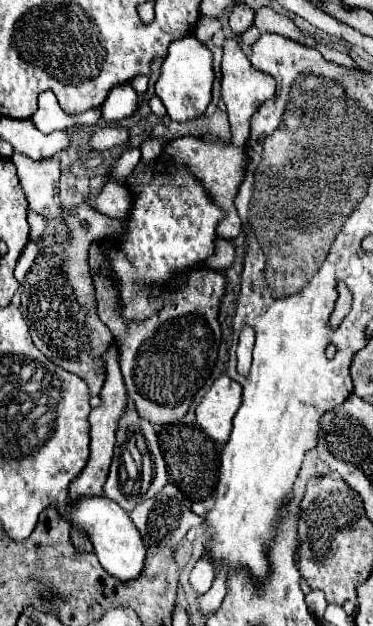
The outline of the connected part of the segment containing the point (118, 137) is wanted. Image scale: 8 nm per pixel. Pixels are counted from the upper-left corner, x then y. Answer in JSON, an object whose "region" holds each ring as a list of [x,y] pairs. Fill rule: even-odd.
{"region":[[[102,128],[102,130],[96,130],[92,132],[92,140],[90,140],[90,146],[94,150],[110,150],[114,146],[122,146],[122,144],[128,144],[130,142],[130,136],[124,128]]]}

